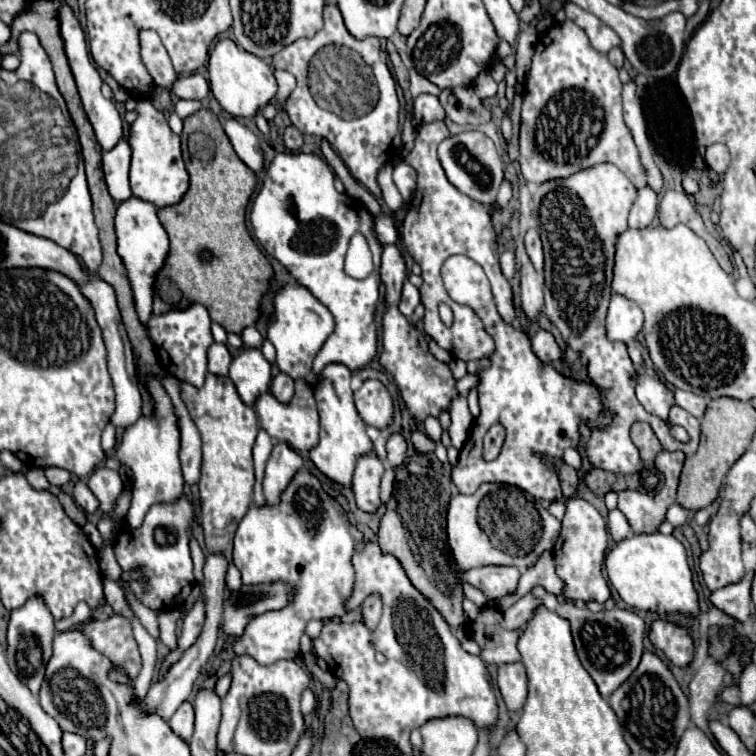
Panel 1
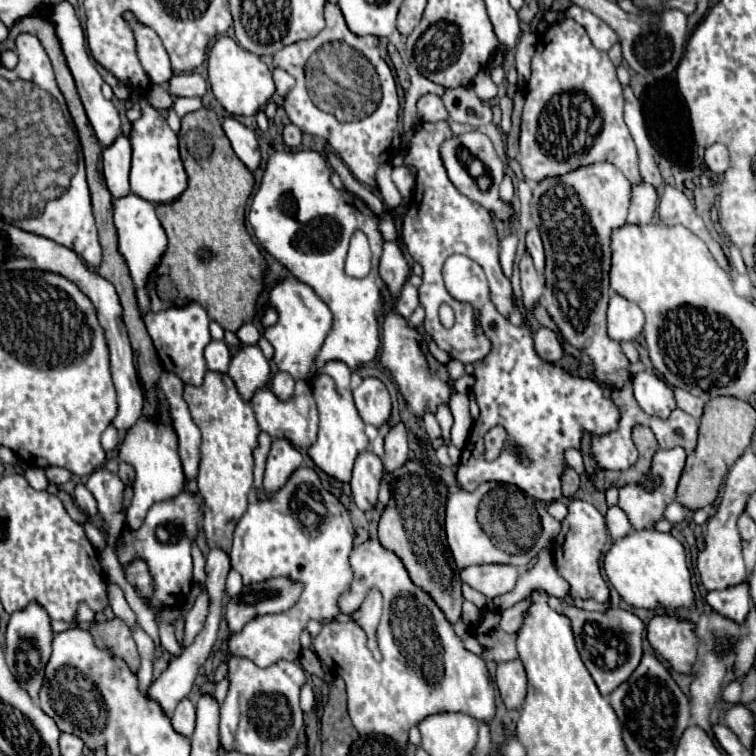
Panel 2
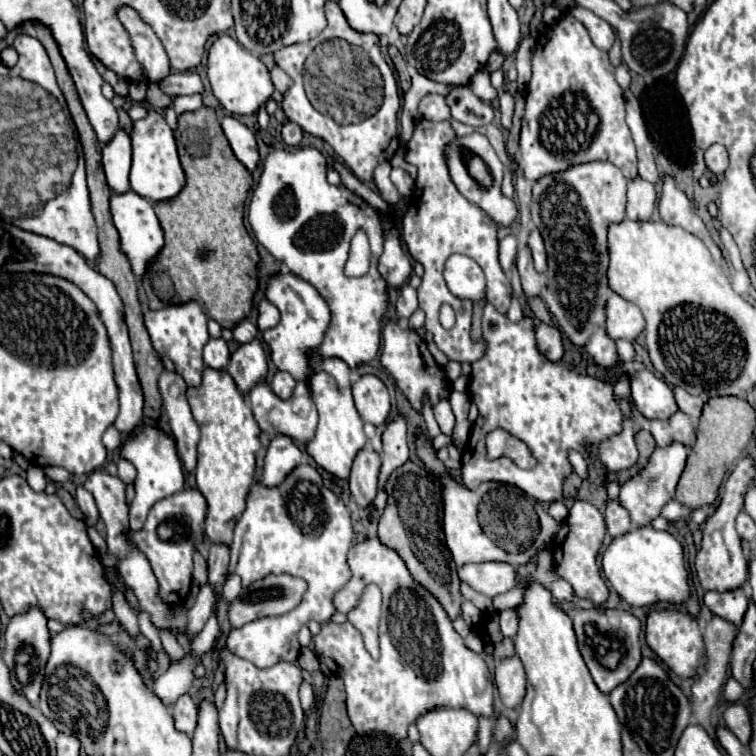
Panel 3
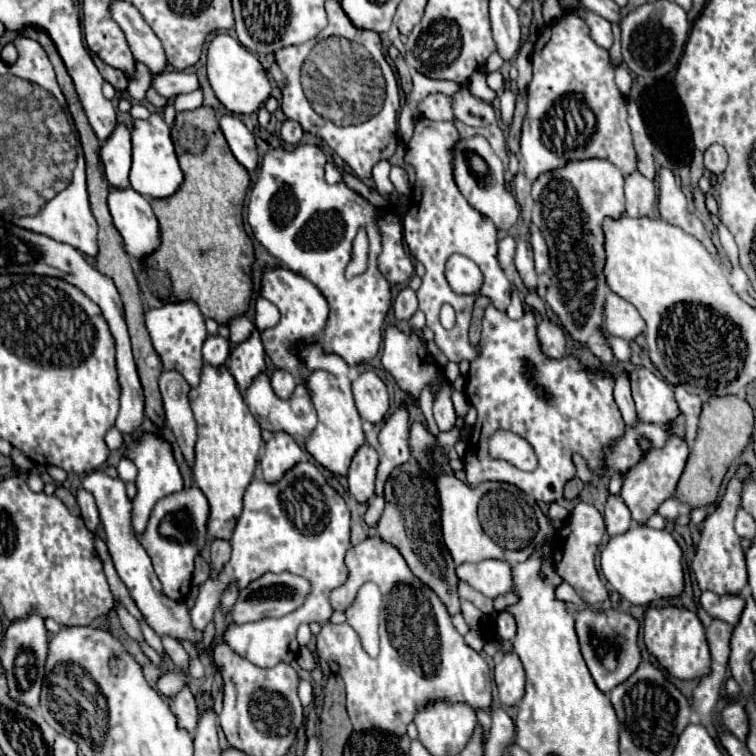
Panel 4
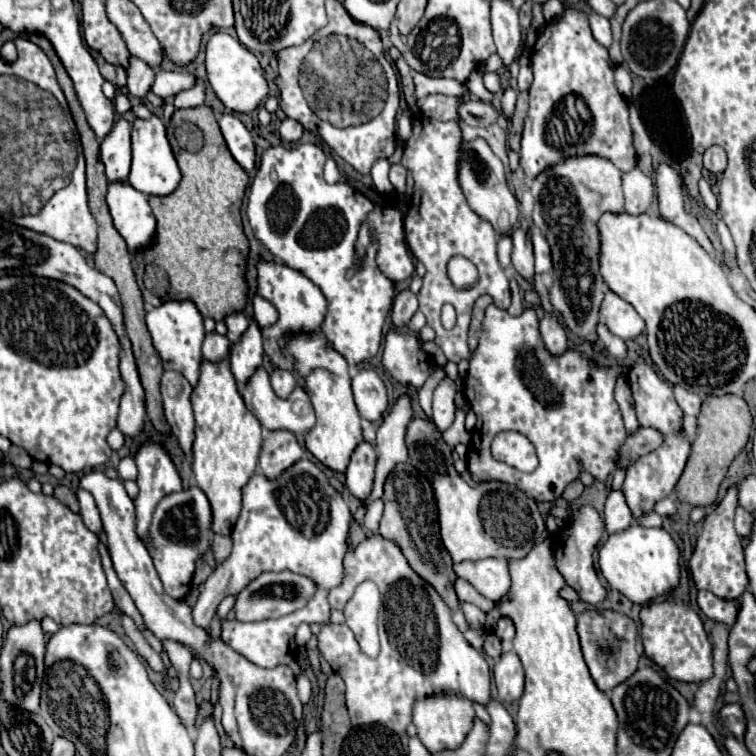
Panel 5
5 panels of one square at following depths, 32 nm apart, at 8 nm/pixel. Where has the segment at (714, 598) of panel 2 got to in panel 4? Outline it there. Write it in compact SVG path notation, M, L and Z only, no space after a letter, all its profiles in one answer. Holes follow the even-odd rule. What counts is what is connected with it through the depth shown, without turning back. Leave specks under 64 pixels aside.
M702 592L700 606L712 618L718 618L718 620L734 626L734 624L738 624L740 612L744 608L744 600L740 596L718 596L714 592Z

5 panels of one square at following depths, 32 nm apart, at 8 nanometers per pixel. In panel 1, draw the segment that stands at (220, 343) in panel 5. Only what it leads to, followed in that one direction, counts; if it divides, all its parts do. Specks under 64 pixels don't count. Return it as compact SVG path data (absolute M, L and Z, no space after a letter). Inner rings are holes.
M214 342L208 348L208 372L218 374L218 376L228 376L230 362L232 362L232 356L230 356L226 344Z

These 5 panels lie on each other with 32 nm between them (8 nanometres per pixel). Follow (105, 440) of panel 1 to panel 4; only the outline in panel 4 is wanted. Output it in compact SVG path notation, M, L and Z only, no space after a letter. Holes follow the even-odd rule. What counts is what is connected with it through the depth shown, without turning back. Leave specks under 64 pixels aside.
M110 428L110 432L106 434L104 440L106 440L106 444L108 444L110 450L118 450L118 448L122 448L122 444L124 444L124 438L122 438L122 434L120 434L118 428Z

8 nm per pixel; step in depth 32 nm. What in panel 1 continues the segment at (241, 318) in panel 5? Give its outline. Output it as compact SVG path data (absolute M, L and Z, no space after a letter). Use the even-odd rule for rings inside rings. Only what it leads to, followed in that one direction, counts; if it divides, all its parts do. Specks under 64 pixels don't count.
M246 326L246 328L240 332L240 338L242 338L244 346L260 348L260 344L262 344L262 336L260 336L260 332L258 332L254 326Z

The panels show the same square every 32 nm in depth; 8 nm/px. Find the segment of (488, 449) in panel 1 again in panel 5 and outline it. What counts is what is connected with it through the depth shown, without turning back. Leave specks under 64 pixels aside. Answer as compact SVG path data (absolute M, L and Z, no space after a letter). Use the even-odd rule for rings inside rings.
M500 432L492 440L492 456L520 472L532 472L538 466L538 456L532 442L520 432Z

